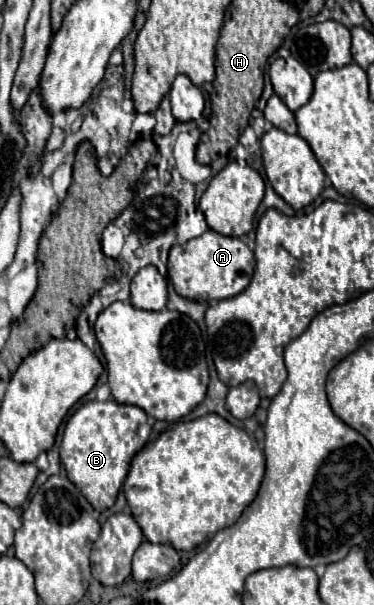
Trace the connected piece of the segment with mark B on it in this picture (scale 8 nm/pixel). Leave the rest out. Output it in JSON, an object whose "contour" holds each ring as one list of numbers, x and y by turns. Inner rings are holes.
{"contour":[[113,399,89,401,69,417,61,443,61,461,71,483,81,489,97,511,105,511,115,503,129,471,129,463,133,455,147,445,149,433,151,427,145,411,135,405,121,405]]}

